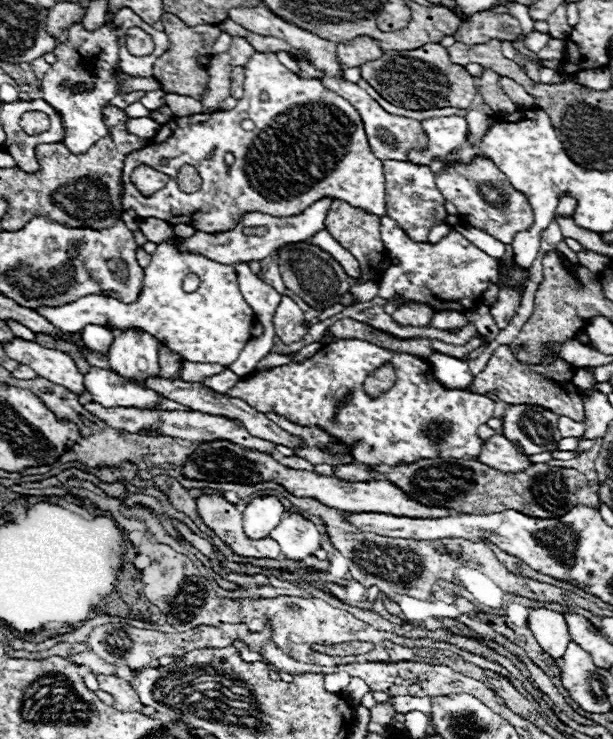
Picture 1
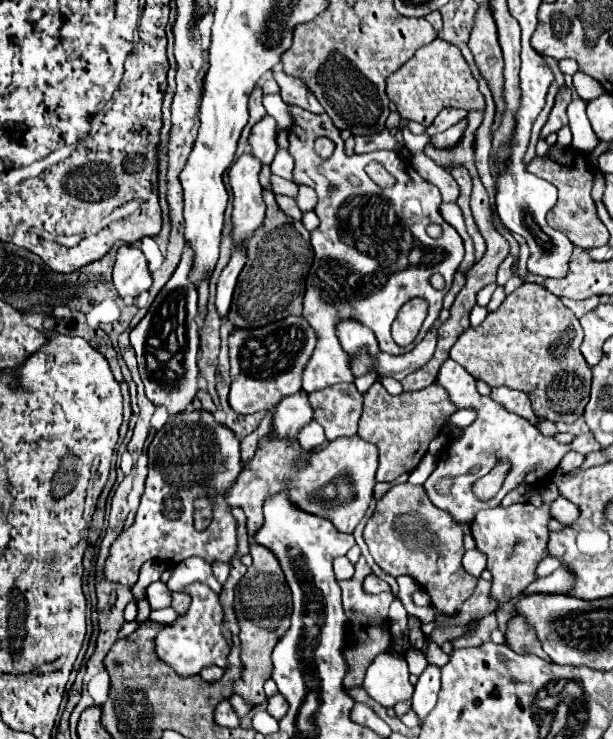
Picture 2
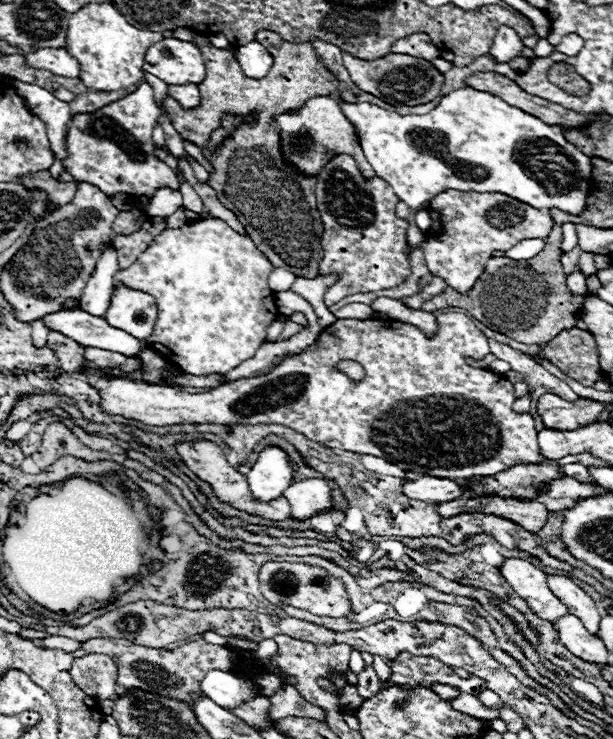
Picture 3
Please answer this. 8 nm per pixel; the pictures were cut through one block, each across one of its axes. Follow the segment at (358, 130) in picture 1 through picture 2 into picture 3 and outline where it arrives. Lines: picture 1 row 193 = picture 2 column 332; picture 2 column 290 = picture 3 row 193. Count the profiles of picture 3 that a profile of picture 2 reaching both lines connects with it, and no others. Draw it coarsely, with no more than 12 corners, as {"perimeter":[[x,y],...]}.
{"perimeter":[[148,84],[72,114],[64,170],[108,196],[180,190],[148,148]]}

